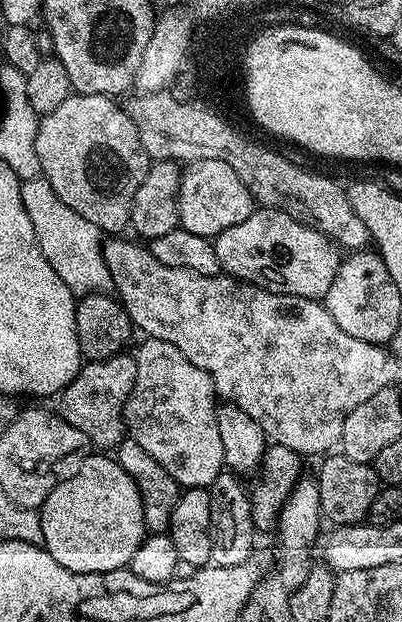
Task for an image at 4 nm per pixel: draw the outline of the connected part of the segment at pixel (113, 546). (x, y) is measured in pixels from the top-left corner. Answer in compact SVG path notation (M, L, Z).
M100 452L89 453L78 472L50 492L39 507L44 549L70 572L101 574L123 570L144 543L146 531L142 516L142 496L116 462Z

